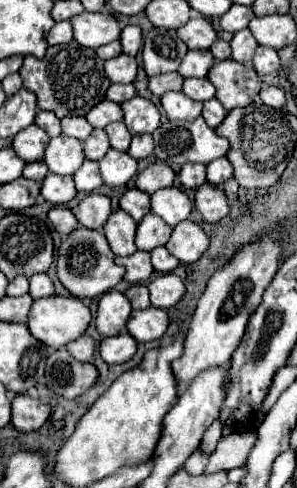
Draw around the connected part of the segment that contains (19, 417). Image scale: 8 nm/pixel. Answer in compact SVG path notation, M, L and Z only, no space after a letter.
M16 395L12 399L12 425L18 431L36 431L50 417L50 407L28 395Z

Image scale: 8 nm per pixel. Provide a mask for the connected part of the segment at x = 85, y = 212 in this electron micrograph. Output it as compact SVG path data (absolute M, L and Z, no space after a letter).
M92 193L92 195L86 195L72 211L80 221L80 225L88 229L102 229L112 209L110 209L110 199L106 195Z

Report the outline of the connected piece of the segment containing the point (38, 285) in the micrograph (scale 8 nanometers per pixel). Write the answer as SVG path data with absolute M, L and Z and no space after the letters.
M38 273L38 275L30 277L30 295L34 299L54 295L54 285L52 285L52 281L50 281L50 277L46 273Z

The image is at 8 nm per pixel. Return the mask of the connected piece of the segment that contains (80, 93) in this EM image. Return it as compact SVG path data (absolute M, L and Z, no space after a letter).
M76 41L48 47L44 59L24 57L24 65L18 73L24 81L24 87L38 97L38 109L52 111L60 119L66 115L86 115L104 99L106 89L110 87L110 81L102 69L102 59L94 49L80 47Z

